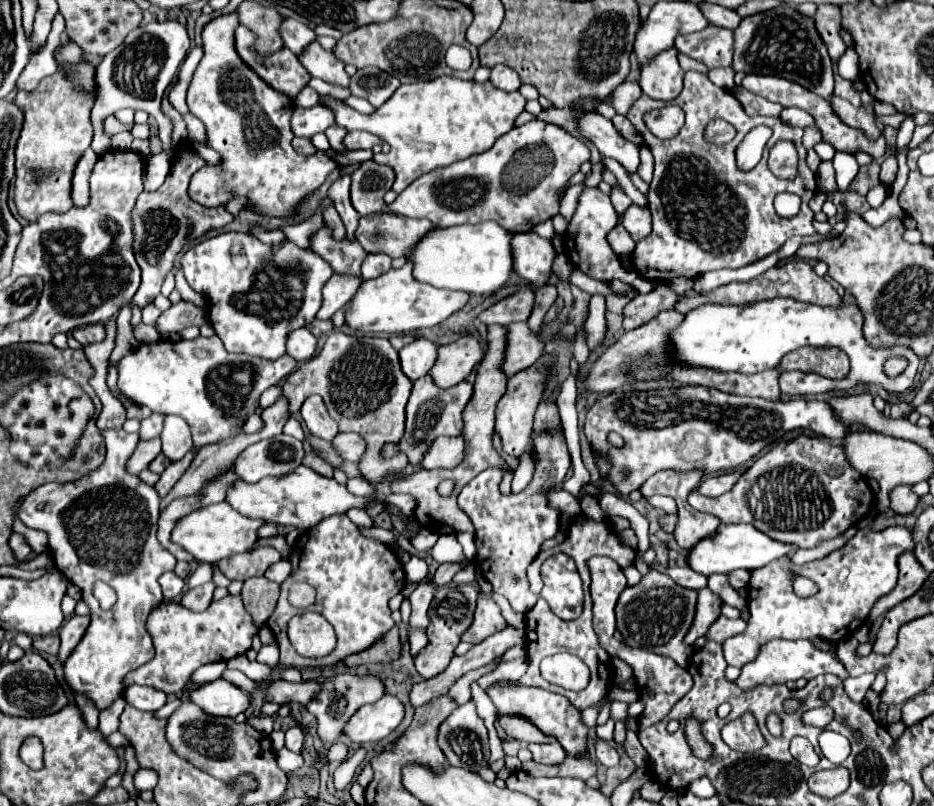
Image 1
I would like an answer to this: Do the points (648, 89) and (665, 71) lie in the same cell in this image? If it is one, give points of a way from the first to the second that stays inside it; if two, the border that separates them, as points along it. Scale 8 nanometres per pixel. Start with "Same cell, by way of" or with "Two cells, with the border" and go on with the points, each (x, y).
Same cell, by way of (648, 84)

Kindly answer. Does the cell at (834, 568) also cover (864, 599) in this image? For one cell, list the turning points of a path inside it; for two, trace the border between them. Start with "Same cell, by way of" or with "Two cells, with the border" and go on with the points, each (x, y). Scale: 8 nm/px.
Same cell, by way of (838, 594)

